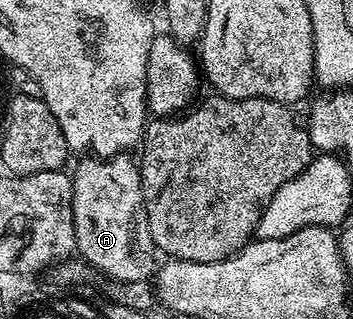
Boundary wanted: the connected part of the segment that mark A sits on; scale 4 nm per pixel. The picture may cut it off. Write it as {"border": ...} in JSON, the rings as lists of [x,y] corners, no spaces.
{"border":[[[121,155],[118,157],[109,157],[107,159],[84,159],[77,167],[76,173],[71,174],[72,178],[72,226],[76,232],[76,253],[89,265],[96,268],[97,274],[114,281],[147,281],[157,272],[158,269],[158,250],[154,239],[150,235],[150,227],[146,219],[146,203],[144,202],[144,182],[140,179],[140,166],[135,160],[131,161],[131,156]]]}

